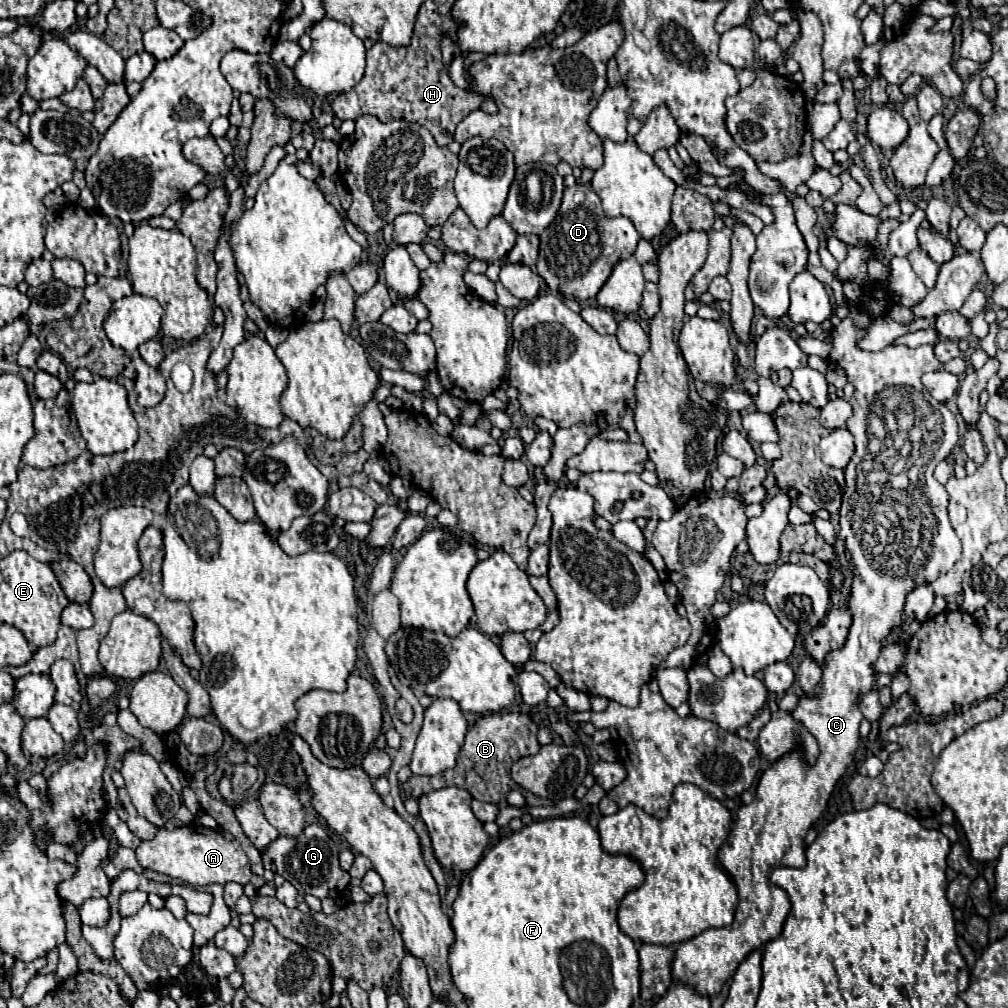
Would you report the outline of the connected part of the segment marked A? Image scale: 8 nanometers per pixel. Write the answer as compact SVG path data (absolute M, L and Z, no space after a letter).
M187 824L179 828L159 828L153 840L141 842L135 850L137 860L145 870L161 872L183 880L193 886L207 886L207 884L227 884L237 882L245 886L251 878L251 864L237 840L227 840L221 832L205 828L201 824Z

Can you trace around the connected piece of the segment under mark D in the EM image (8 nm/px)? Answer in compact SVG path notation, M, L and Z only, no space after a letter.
M575 184L571 188L565 188L563 194L563 204L559 208L559 220L555 218L555 222L541 234L541 254L545 256L547 268L553 270L559 276L559 292L565 298L575 298L577 302L593 302L599 288L605 284L605 280L609 278L615 262L629 258L639 242L639 234L633 226L633 222L629 222L629 218L609 218L603 208L601 208L601 198L585 184Z

